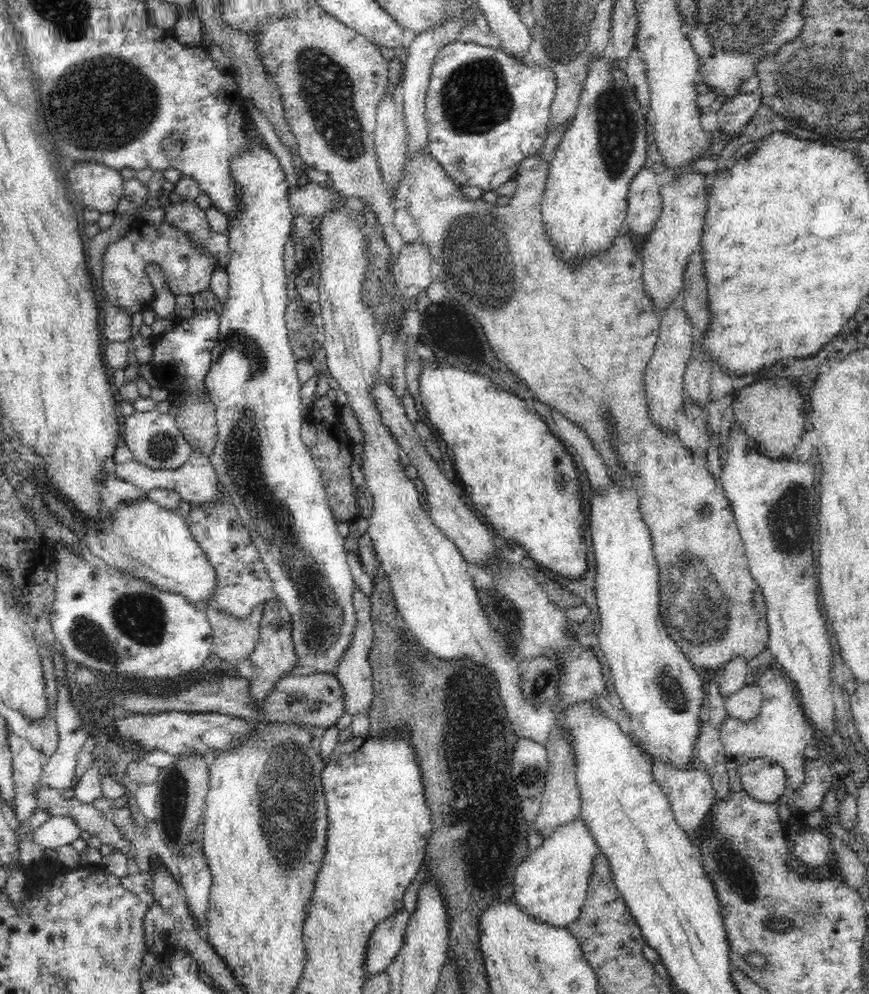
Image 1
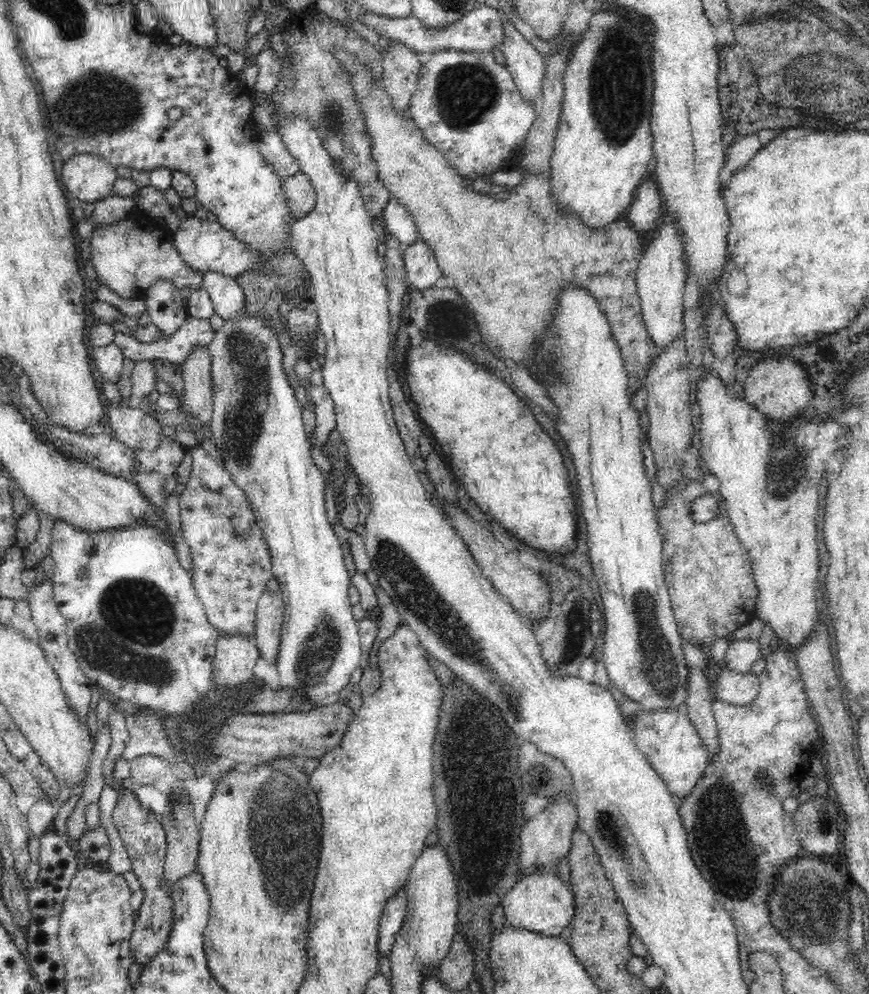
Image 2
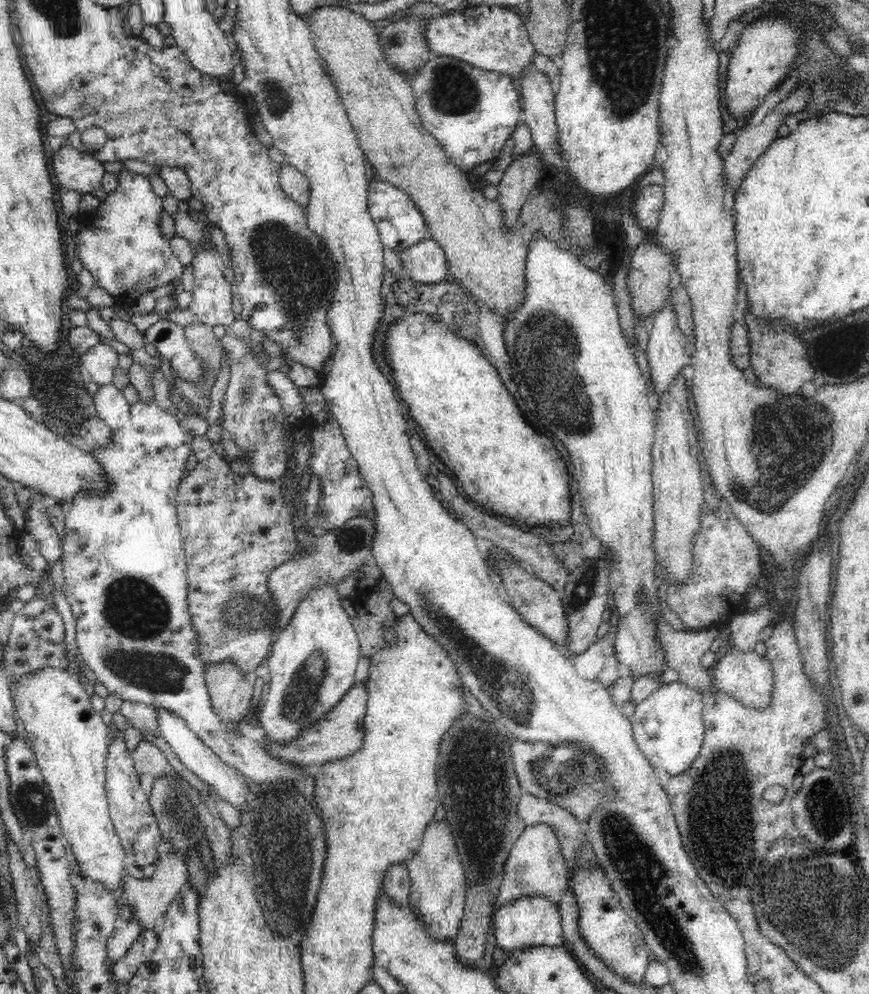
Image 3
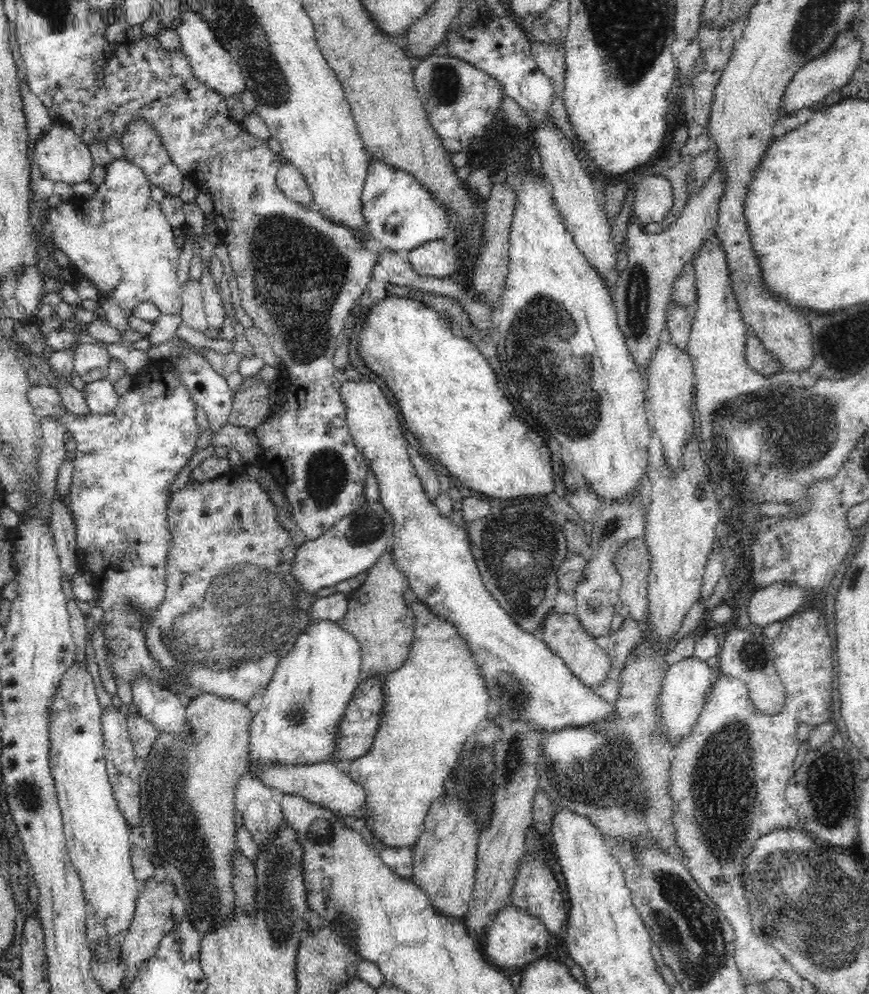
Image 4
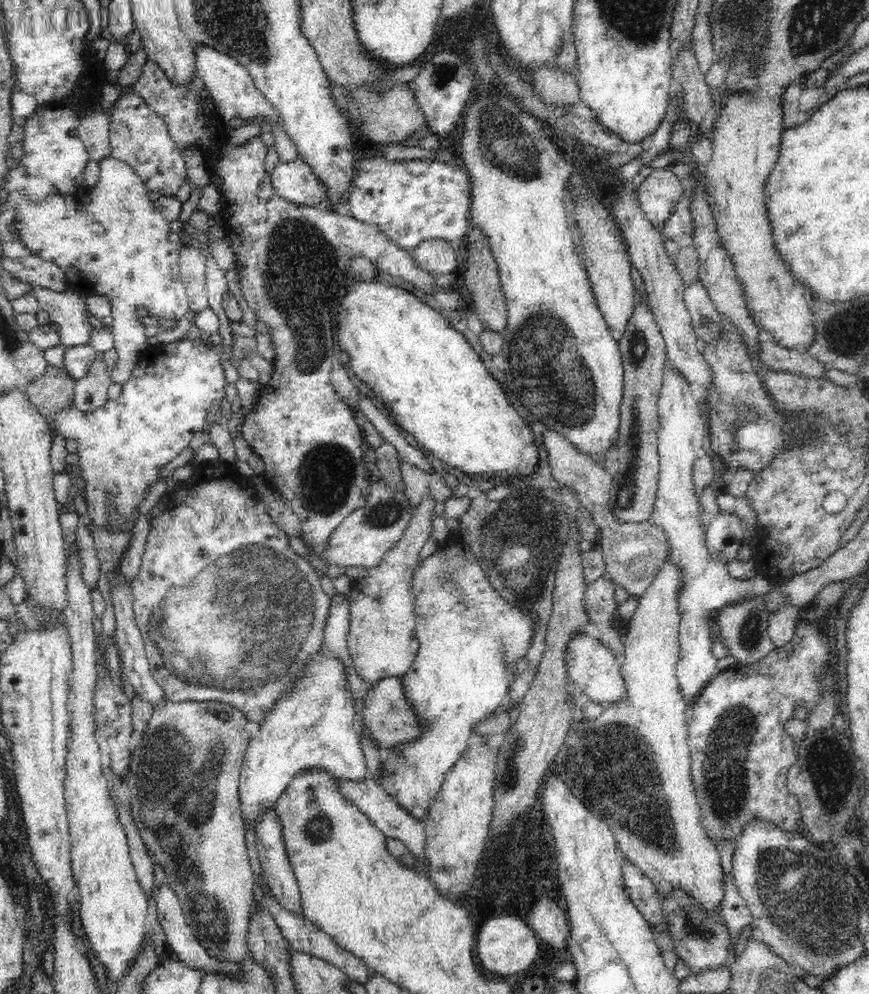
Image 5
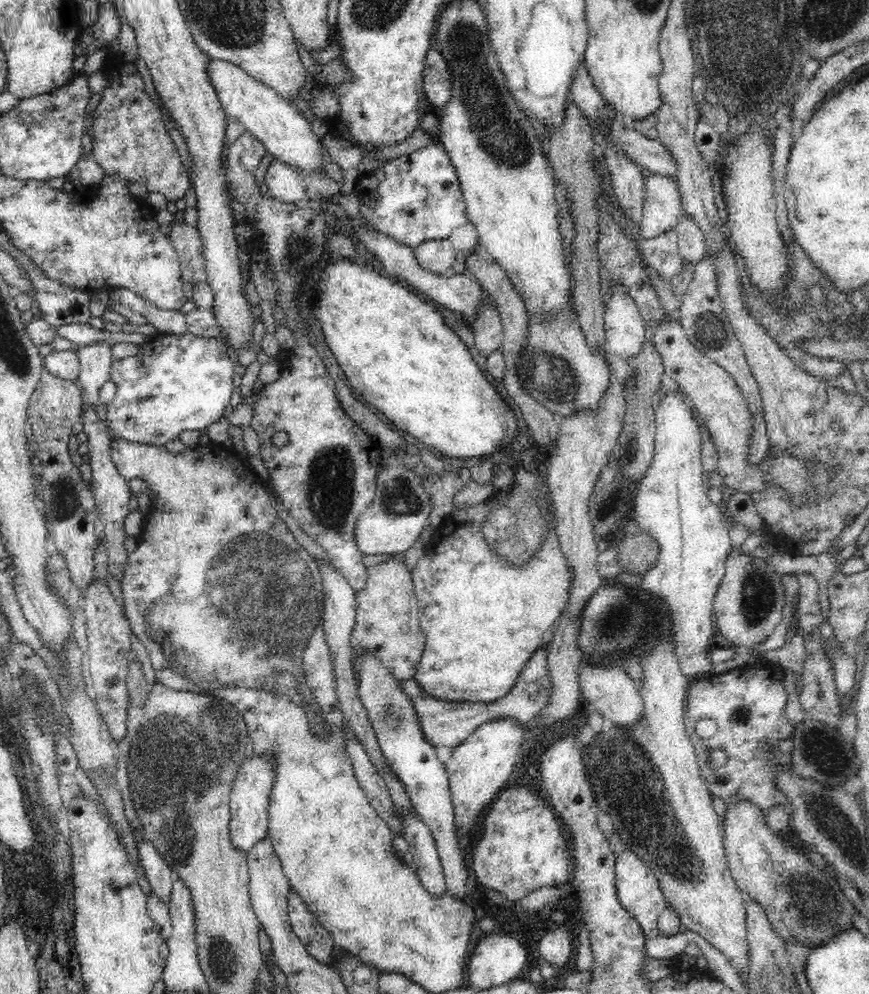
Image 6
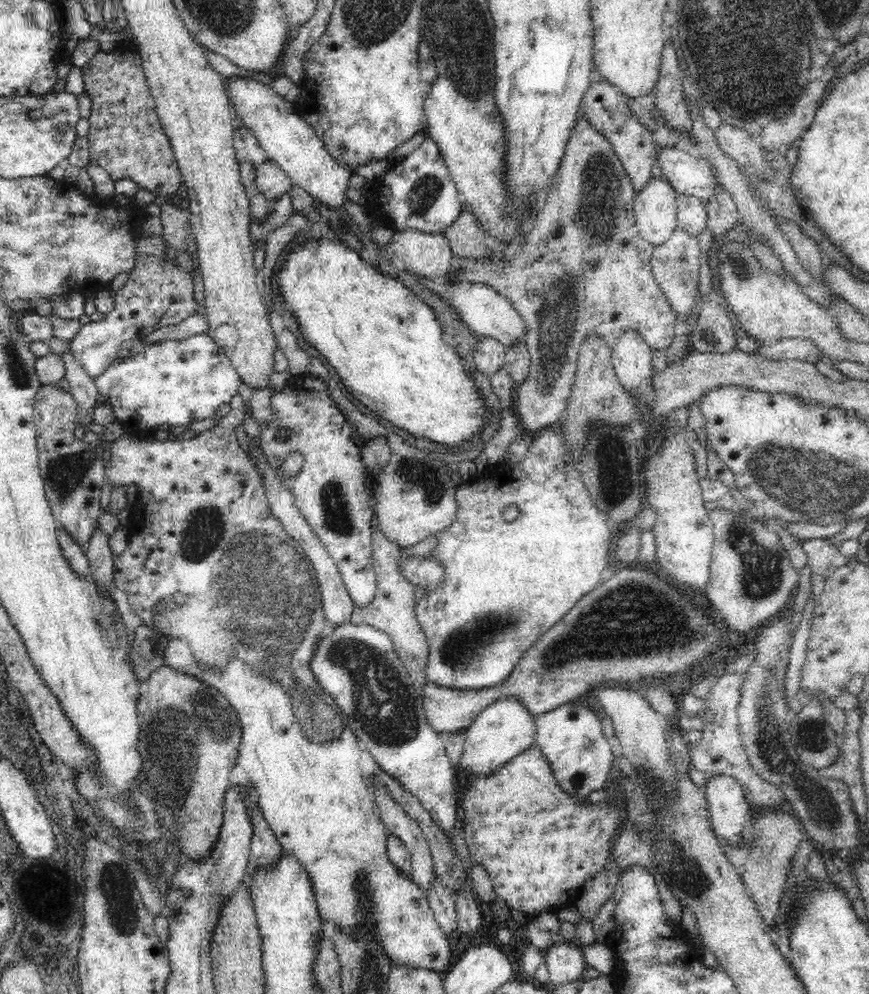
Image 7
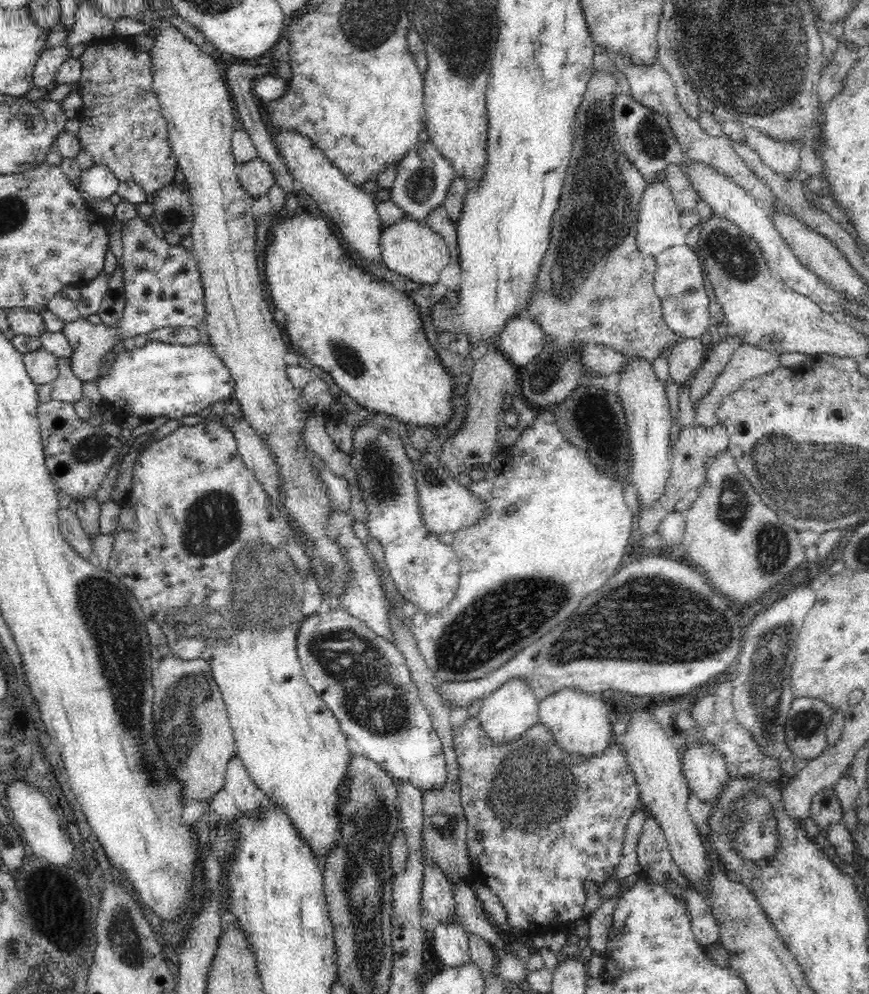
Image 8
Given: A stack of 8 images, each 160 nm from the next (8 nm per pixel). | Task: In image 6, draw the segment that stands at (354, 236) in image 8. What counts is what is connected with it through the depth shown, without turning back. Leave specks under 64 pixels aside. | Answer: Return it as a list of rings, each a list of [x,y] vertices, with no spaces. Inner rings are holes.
[[[211,59],[206,71],[227,118],[236,119],[245,126],[246,132],[254,135],[268,154],[292,168],[299,168],[304,174],[312,174],[314,170],[324,173],[327,163],[324,161],[320,139],[316,132],[312,131],[308,118],[296,107],[290,105],[278,92],[252,78],[245,70],[231,62]]]

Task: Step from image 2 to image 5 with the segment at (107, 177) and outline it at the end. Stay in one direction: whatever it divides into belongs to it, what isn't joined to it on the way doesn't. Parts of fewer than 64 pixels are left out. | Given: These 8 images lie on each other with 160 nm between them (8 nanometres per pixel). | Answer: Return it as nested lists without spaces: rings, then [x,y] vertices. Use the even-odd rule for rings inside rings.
[[[70,103],[58,105],[58,108],[38,108],[33,117],[26,119],[24,129],[24,142],[22,142],[22,156],[18,164],[24,166],[28,176],[39,177],[50,182],[62,195],[77,195],[81,192],[82,172],[89,156],[77,135],[77,128],[81,118]]]

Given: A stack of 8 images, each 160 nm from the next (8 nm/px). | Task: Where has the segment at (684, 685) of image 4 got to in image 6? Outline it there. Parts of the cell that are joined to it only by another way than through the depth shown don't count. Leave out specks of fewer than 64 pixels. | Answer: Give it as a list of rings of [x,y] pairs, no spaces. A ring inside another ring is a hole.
[[[668,392],[660,398],[659,406],[655,409],[654,452],[650,468],[646,470],[632,503],[633,523],[646,531],[658,543],[659,553],[654,566],[643,576],[640,586],[636,589],[639,596],[659,595],[664,598],[671,609],[673,618],[673,638],[675,655],[680,664],[681,672],[689,679],[690,684],[714,675],[708,648],[712,630],[716,632],[713,618],[713,600],[719,584],[725,573],[725,560],[732,550],[732,542],[728,530],[722,522],[717,501],[712,502],[707,495],[707,489],[702,483],[701,436],[700,424],[692,415],[691,404],[686,394]]]

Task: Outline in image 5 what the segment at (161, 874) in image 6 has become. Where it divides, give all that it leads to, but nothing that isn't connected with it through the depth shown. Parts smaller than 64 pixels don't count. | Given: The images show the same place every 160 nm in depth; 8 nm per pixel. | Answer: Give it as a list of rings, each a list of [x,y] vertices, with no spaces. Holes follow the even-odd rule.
[[[164,882],[157,892],[157,916],[167,936],[167,944],[184,964],[206,972],[238,973],[238,963],[220,961],[208,954],[194,936],[194,930],[187,923],[183,908],[174,889]]]

